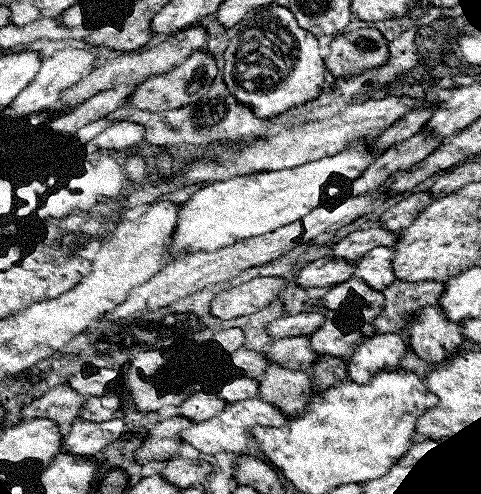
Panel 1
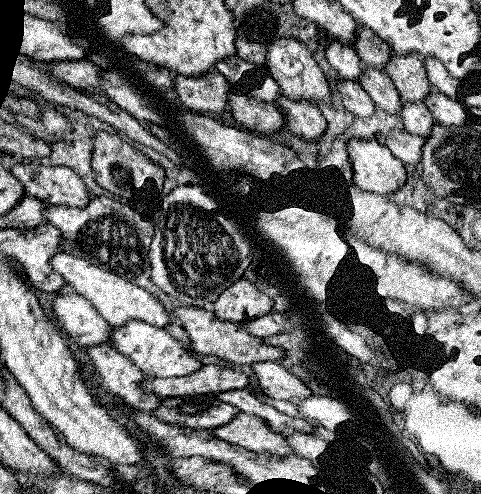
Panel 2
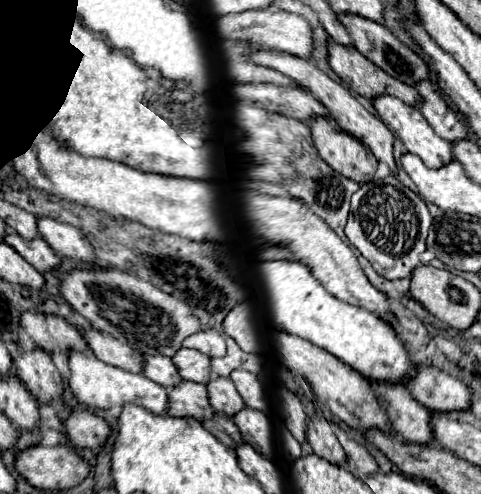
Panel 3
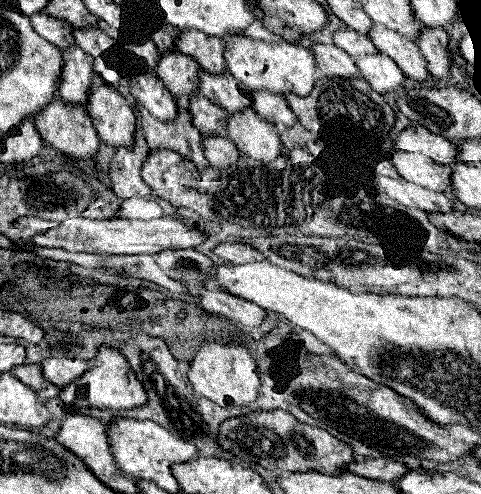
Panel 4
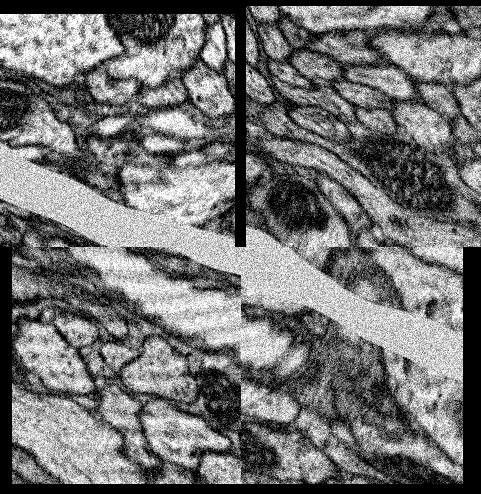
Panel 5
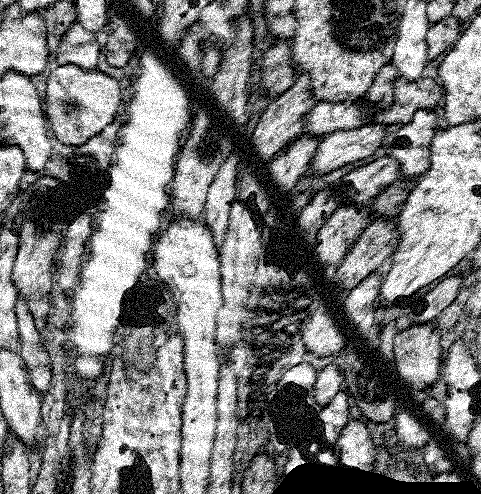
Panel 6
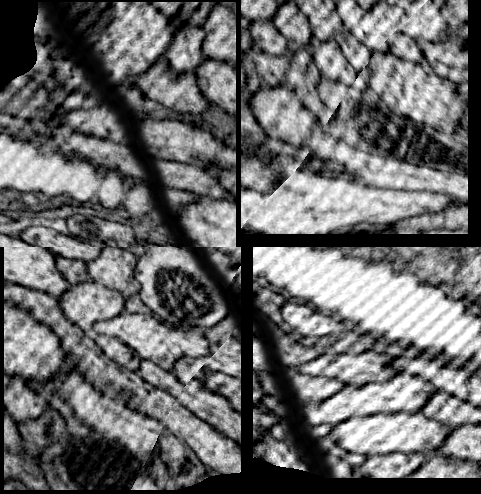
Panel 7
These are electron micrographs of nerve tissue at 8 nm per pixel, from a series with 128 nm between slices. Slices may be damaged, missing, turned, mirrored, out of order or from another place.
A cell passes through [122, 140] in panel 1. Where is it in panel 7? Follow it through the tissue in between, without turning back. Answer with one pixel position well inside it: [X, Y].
[312, 326]

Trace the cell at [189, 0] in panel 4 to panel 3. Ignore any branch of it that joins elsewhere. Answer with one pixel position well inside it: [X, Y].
[190, 468]

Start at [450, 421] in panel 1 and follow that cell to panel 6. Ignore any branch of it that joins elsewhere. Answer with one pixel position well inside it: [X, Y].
[473, 77]

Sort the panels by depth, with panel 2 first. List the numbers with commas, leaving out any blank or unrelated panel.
2, 3, 1, 7, 6, 5, 4

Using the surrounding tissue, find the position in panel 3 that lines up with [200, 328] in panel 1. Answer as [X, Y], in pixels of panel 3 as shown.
[223, 325]

